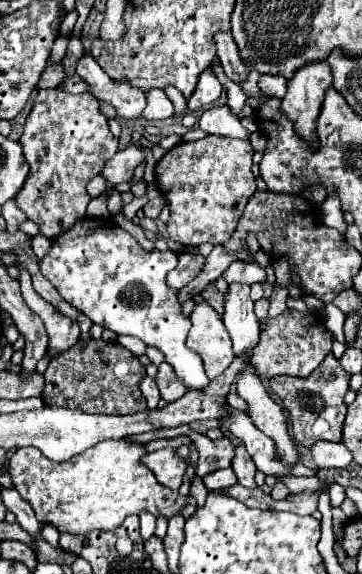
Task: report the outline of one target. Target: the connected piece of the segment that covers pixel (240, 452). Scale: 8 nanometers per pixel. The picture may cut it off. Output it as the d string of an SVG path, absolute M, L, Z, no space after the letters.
M238 445L236 447L236 457L232 459L232 469L234 469L240 485L244 485L248 489L256 487L256 481L254 481L256 465L254 465L252 457L248 457L248 451L244 449L244 445Z

